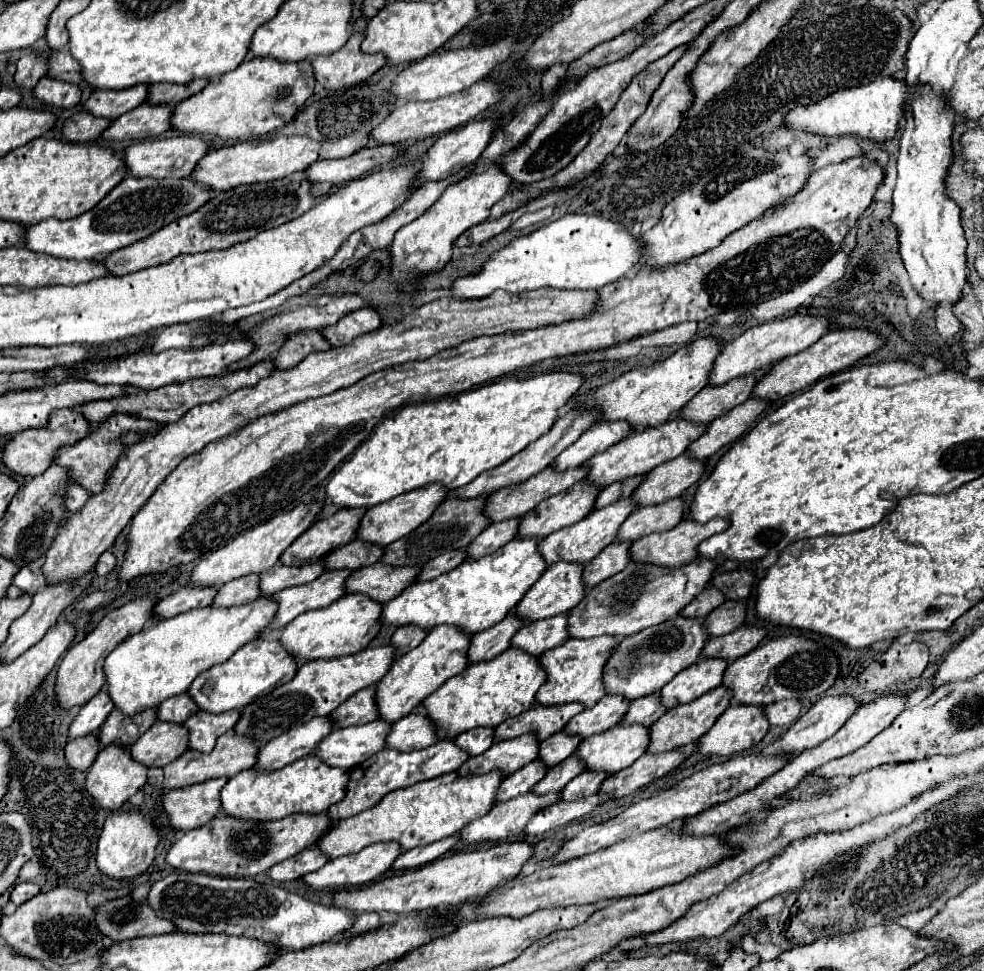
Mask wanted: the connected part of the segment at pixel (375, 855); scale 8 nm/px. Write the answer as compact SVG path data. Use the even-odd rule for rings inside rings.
M371 845L369 849L361 849L361 853L327 861L321 869L301 877L301 881L311 889L329 891L337 891L341 887L361 887L379 879L389 865L393 865L399 853L401 849L397 849L397 845Z

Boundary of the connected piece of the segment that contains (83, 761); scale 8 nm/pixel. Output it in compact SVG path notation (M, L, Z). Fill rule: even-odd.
M91 733L87 737L79 737L67 743L65 747L65 763L67 767L75 769L75 771L87 771L95 757L97 757L99 749L97 749L97 733Z

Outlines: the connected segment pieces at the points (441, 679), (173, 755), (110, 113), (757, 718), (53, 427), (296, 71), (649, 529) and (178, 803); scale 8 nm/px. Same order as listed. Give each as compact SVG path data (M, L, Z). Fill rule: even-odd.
M433 629L433 633L427 633L427 637L417 645L413 651L397 657L387 671L387 675L377 683L375 691L375 705L379 711L381 721L399 721L401 717L409 715L413 707L417 707L425 697L429 697L433 691L439 689L449 677L459 675L465 667L465 649L469 647L469 637L457 637L453 629Z
M155 721L135 745L129 747L131 759L145 767L165 767L187 751L187 733L183 725Z
M137 85L133 89L121 89L117 93L101 93L101 91L91 91L87 101L83 103L83 109L93 113L95 117L105 117L105 119L117 119L119 115L135 109L145 101L145 89L147 85Z
M731 705L697 741L697 753L721 757L737 755L759 743L767 729L769 721L763 715L763 707Z
M57 409L51 413L49 417L49 425L41 427L41 429L29 429L25 433L17 433L5 447L3 451L3 461L5 465L15 471L17 475L23 477L37 477L43 471L47 471L47 467L55 461L59 449L63 447L71 447L77 441L81 441L87 435L87 419L77 413L75 409Z
M247 57L237 69L209 81L203 91L173 107L171 127L181 133L211 135L217 139L253 139L287 125L313 95L315 77L309 61L279 63L273 59Z
M671 499L655 507L635 509L619 527L617 541L637 541L649 533L663 533L673 529L683 517L683 501Z
M227 777L209 779L185 789L169 791L163 795L163 811L171 829L189 831L205 825L221 811L219 791Z

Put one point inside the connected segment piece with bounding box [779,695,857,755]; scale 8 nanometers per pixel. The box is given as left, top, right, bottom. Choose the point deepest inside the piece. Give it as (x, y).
(826, 717)

